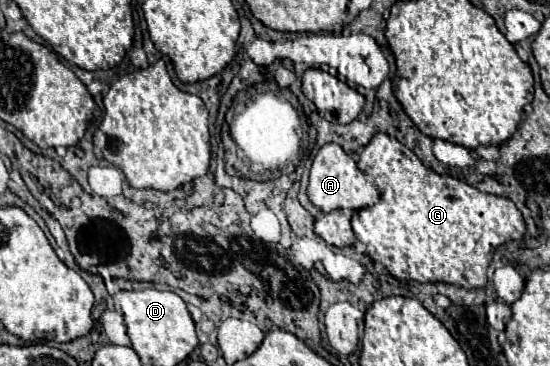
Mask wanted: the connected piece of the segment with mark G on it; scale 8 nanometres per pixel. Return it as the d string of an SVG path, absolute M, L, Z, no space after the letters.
M374 134L358 158L358 168L366 180L378 188L380 200L370 208L354 212L352 230L356 238L366 246L366 254L372 260L384 264L394 278L416 282L446 282L462 288L482 288L486 284L486 272L496 248L508 240L520 240L526 232L520 210L508 198L480 192L478 188L448 174L436 174L434 170L426 168L410 148L392 136Z

